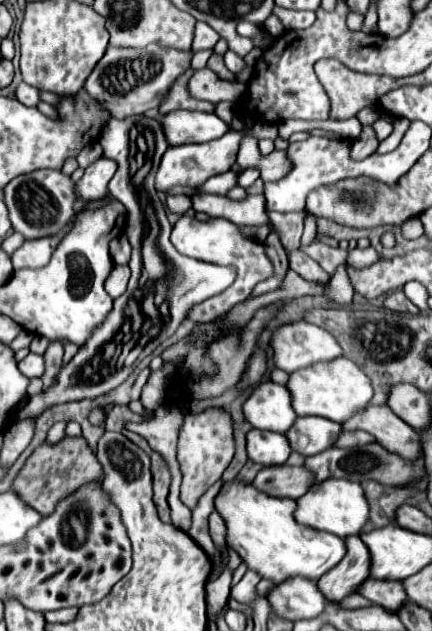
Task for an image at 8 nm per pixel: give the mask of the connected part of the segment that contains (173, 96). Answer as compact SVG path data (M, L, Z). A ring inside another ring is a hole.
M189 68L183 76L177 78L177 82L173 84L173 88L169 90L167 100L159 108L161 116L165 116L165 114L169 114L173 110L179 110L179 108L183 108L183 110L201 110L201 112L213 112L215 110L215 104L195 100L195 98L191 98L187 94L187 80L191 78L191 74L193 74L193 70Z

